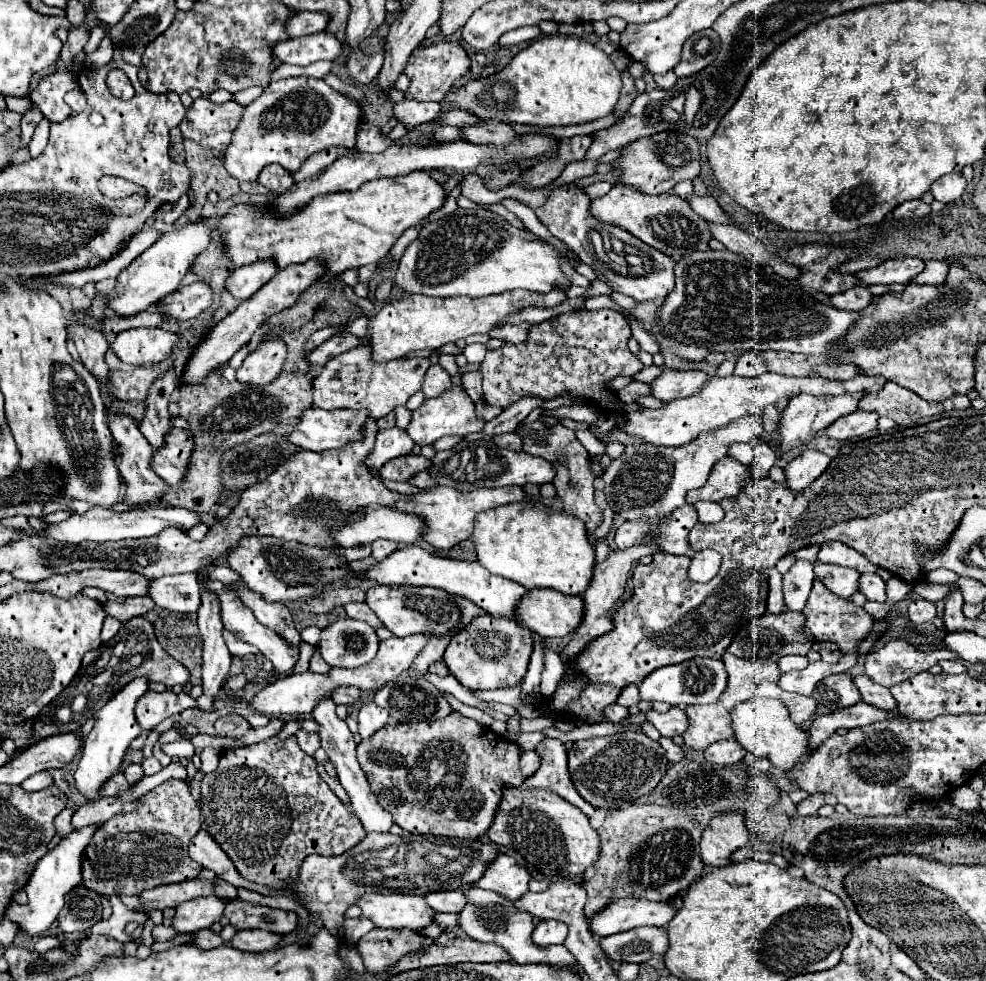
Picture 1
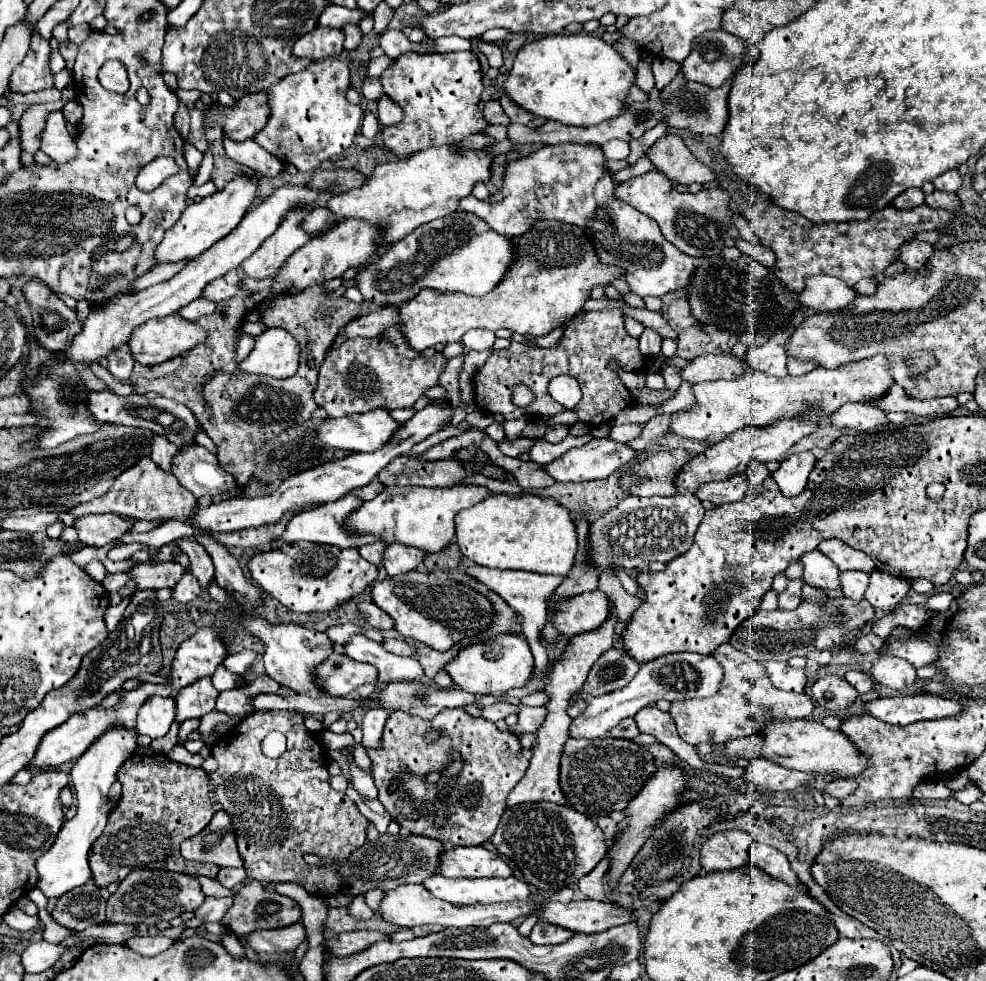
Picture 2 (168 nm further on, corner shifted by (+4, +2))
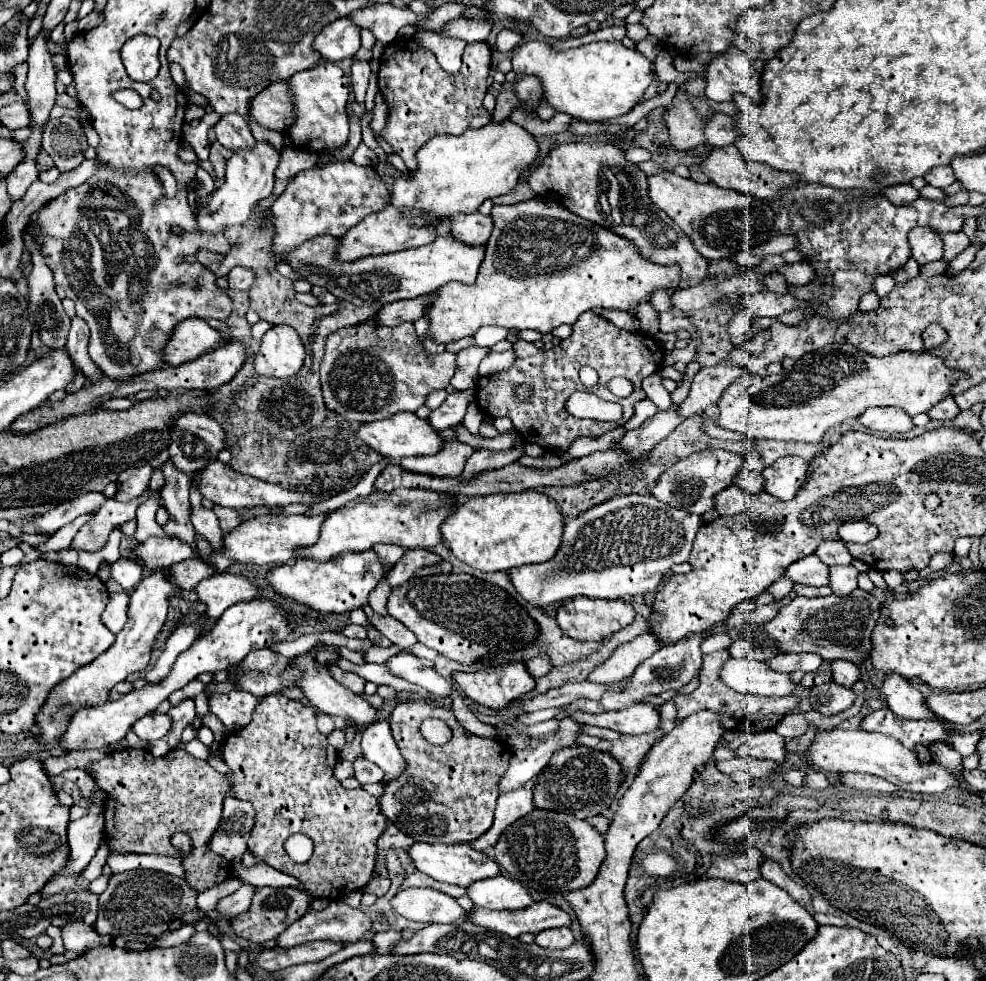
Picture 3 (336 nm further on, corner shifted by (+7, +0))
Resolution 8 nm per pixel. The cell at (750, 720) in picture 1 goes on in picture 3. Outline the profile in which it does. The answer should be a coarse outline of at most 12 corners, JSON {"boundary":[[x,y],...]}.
{"boundary":[[817,732],[821,772],[867,772],[901,790],[941,794],[955,776],[887,734]]}

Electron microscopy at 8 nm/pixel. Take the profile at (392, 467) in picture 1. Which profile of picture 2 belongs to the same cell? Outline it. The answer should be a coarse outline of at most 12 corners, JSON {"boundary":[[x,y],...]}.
{"boundary":[[394,458],[378,478],[396,486],[456,486],[456,460]]}

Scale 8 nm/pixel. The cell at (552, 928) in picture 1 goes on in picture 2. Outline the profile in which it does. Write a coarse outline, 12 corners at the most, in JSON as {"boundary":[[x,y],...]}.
{"boundary":[[542,920],[532,928],[530,942],[538,946],[562,944],[570,930]]}

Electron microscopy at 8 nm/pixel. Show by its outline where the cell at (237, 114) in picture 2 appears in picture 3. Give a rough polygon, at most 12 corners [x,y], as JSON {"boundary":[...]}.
{"boundary":[[273,82],[251,100],[249,114],[269,130],[295,120],[287,82]]}

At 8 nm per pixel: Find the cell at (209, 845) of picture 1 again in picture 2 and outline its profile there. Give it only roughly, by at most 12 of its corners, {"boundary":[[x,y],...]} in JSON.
{"boundary":[[222,810],[184,840],[186,860],[242,868],[230,816]]}

